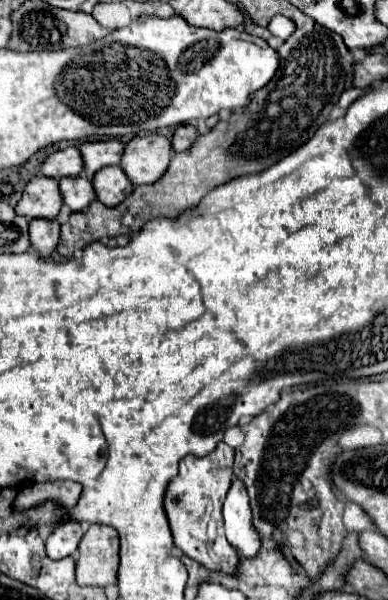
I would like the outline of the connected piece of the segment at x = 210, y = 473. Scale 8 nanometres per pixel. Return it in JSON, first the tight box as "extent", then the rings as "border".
{"extent":[165,443,239,575],"border":[[[219,443],[217,449],[205,457],[183,457],[179,463],[179,475],[169,483],[165,493],[165,511],[175,547],[209,571],[225,575],[235,573],[235,567],[239,567],[239,555],[225,539],[221,515],[223,501],[233,479],[233,453],[235,451],[229,445]]]}

